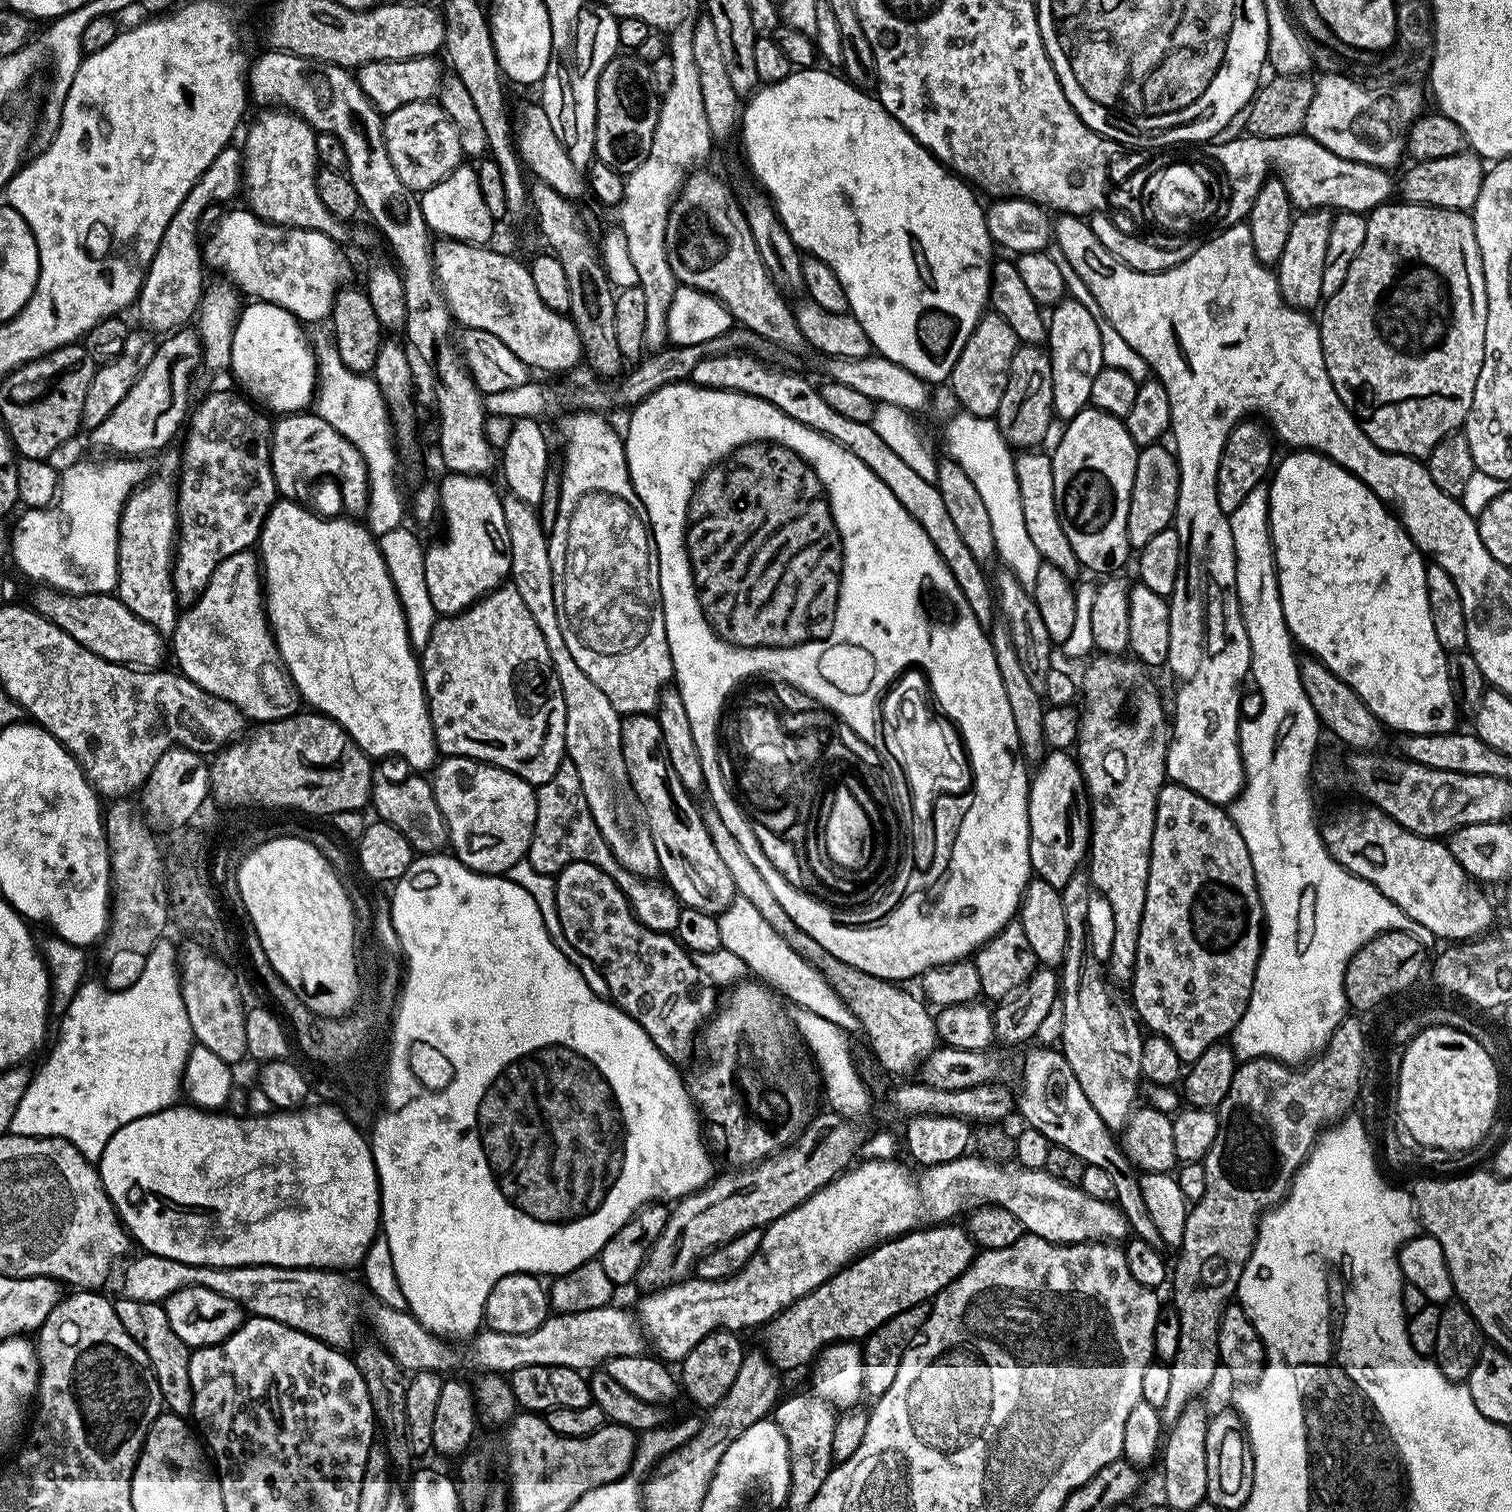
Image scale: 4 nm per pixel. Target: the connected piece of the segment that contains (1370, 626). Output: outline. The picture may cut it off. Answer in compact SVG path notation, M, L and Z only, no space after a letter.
M1292 450L1284 461L1275 465L1268 484L1268 525L1272 531L1272 550L1276 554L1276 581L1280 587L1280 609L1293 641L1300 644L1315 659L1324 664L1346 686L1350 686L1362 698L1362 702L1378 717L1380 723L1396 732L1414 735L1434 735L1451 733L1457 726L1456 695L1452 693L1452 683L1448 677L1448 658L1444 648L1434 634L1434 622L1430 618L1430 602L1426 594L1426 560L1416 547L1388 505L1382 503L1373 492L1342 466L1338 466L1329 456L1311 450Z

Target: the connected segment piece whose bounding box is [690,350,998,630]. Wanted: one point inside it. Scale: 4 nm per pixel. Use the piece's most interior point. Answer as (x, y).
(735, 372)

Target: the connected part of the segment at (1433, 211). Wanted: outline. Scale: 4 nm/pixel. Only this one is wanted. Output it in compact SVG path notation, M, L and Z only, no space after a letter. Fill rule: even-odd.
M1396 203L1380 204L1367 213L1368 225L1362 250L1358 250L1354 262L1350 262L1350 270L1346 270L1346 282L1342 282L1342 286L1338 286L1333 296L1323 301L1322 311L1319 313L1321 316L1318 316L1318 327L1326 374L1330 374L1330 382L1338 398L1347 408L1351 408L1352 415L1360 424L1366 438L1370 438L1370 442L1374 442L1374 446L1378 446L1383 452L1427 458L1430 450L1434 450L1434 446L1438 446L1442 438L1463 429L1464 419L1470 414L1474 386L1482 370L1486 346L1486 278L1482 270L1482 254L1478 250L1472 218L1468 212L1456 212L1452 208L1435 208L1425 204Z

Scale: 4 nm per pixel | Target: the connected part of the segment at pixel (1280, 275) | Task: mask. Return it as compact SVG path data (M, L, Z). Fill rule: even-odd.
M1304 210L1293 219L1290 234L1280 259L1274 265L1276 281L1282 298L1299 312L1319 309L1325 299L1322 294L1322 266L1326 266L1326 242L1330 242L1333 213L1328 210Z

